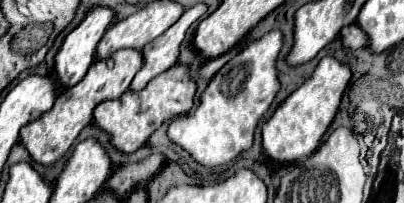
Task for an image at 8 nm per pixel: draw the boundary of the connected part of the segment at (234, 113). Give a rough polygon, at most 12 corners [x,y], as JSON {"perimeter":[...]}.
{"perimeter":[[271,30],[211,78],[167,136],[203,166],[249,150],[281,88]]}

